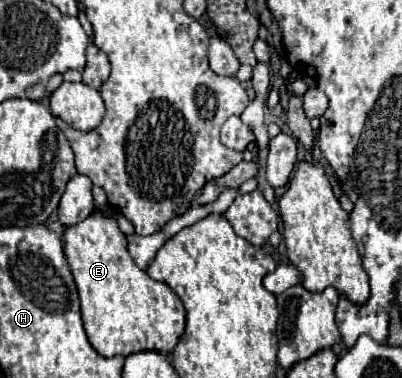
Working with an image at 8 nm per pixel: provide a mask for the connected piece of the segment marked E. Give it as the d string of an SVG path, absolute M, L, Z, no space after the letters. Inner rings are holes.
M90 213L82 223L64 229L64 245L78 287L82 321L90 345L108 359L140 351L172 355L186 327L186 309L166 283L150 279L132 261L126 251L126 237L116 221L100 213Z

